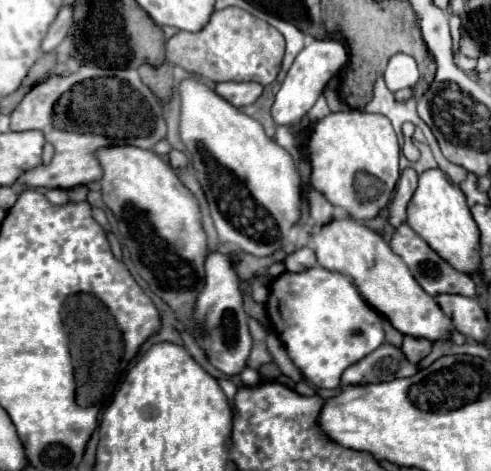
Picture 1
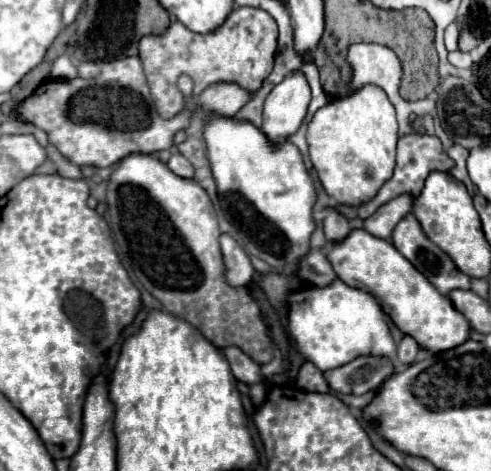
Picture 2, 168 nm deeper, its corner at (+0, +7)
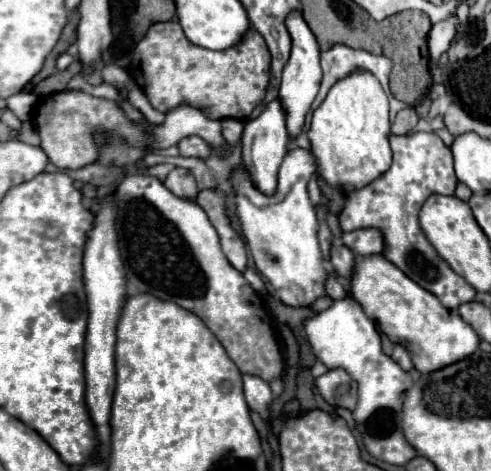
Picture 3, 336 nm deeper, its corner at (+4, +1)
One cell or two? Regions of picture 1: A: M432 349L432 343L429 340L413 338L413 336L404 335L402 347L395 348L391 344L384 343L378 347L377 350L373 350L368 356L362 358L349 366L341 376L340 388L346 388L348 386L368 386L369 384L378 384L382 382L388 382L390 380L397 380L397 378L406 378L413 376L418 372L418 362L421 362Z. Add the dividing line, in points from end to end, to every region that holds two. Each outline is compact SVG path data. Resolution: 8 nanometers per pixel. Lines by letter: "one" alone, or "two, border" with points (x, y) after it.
A: two, border (398, 349), (411, 363), (417, 364)

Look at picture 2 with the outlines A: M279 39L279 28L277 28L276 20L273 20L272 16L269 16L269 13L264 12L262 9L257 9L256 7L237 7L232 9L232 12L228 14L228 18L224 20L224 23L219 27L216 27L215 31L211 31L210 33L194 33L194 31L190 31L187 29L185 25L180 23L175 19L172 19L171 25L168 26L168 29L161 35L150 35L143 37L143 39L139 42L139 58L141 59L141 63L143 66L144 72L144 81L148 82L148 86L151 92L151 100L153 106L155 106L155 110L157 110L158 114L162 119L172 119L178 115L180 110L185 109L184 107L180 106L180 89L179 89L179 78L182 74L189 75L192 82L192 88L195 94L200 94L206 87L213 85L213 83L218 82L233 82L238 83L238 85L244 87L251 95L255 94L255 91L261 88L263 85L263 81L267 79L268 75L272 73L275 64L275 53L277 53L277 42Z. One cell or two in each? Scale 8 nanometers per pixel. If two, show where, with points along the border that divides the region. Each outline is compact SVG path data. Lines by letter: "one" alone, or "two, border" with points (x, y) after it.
A: one

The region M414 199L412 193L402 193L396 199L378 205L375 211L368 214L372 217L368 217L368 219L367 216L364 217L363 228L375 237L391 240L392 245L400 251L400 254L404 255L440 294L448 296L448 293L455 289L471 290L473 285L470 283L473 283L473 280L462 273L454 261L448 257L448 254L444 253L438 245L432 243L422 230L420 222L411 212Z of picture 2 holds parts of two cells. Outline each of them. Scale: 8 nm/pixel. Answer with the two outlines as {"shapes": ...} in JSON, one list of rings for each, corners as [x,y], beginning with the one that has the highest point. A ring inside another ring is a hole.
{"shapes":[[[[402,193],[396,199],[378,205],[375,211],[368,214],[372,217],[368,219],[367,216],[364,217],[363,228],[375,237],[391,240],[392,232],[398,222],[412,211],[414,199],[412,193]]],[[[412,212],[398,222],[391,235],[391,243],[400,251],[401,255],[404,255],[434,285],[434,288],[440,294],[448,296],[448,293],[455,289],[471,290],[473,288],[473,285],[470,285],[473,280],[456,267],[448,254],[444,253],[438,245],[428,239],[428,236],[422,230],[420,222]]]]}

